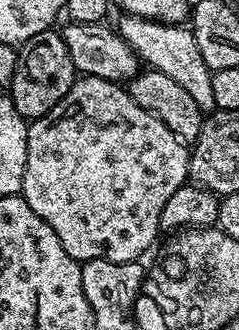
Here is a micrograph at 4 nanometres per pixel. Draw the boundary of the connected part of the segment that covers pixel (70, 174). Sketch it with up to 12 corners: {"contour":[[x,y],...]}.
{"contour":[[75,78],[20,192],[73,259],[141,260],[187,144]]}

